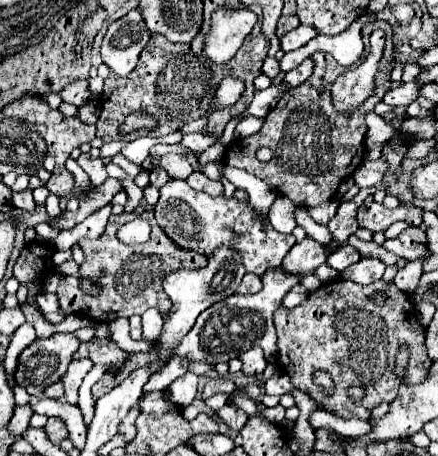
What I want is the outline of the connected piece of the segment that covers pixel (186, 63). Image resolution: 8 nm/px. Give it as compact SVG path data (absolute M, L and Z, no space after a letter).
M201 32L189 44L173 44L163 34L153 34L149 44L141 52L137 68L129 76L121 78L111 72L109 78L105 80L105 90L101 96L101 114L97 120L97 134L105 142L119 140L119 128L123 120L131 112L139 110L141 112L145 110L151 118L157 120L157 128L147 130L149 136L165 136L169 132L177 132L187 122L193 122L195 118L203 118L205 114L209 114L207 106L211 106L211 98L215 96L219 82L227 76L237 76L245 84L243 96L233 106L209 114L207 134L219 140L225 130L225 124L251 104L255 94L253 78L261 74L261 62L263 56L267 56L267 46L257 46L257 36L249 34L241 50L227 64L215 64L205 56L201 42L203 42Z

